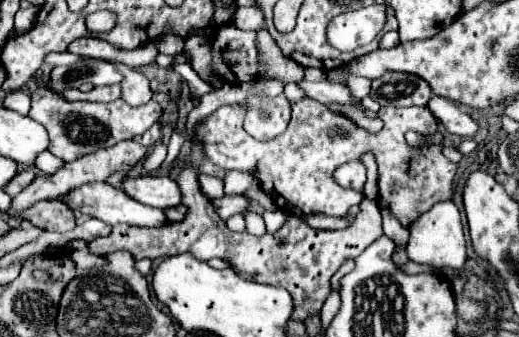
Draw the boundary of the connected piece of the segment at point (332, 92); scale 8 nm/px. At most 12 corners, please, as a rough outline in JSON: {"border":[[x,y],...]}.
{"border":[[329,80],[307,82],[297,86],[323,104],[351,102],[349,88]]}

